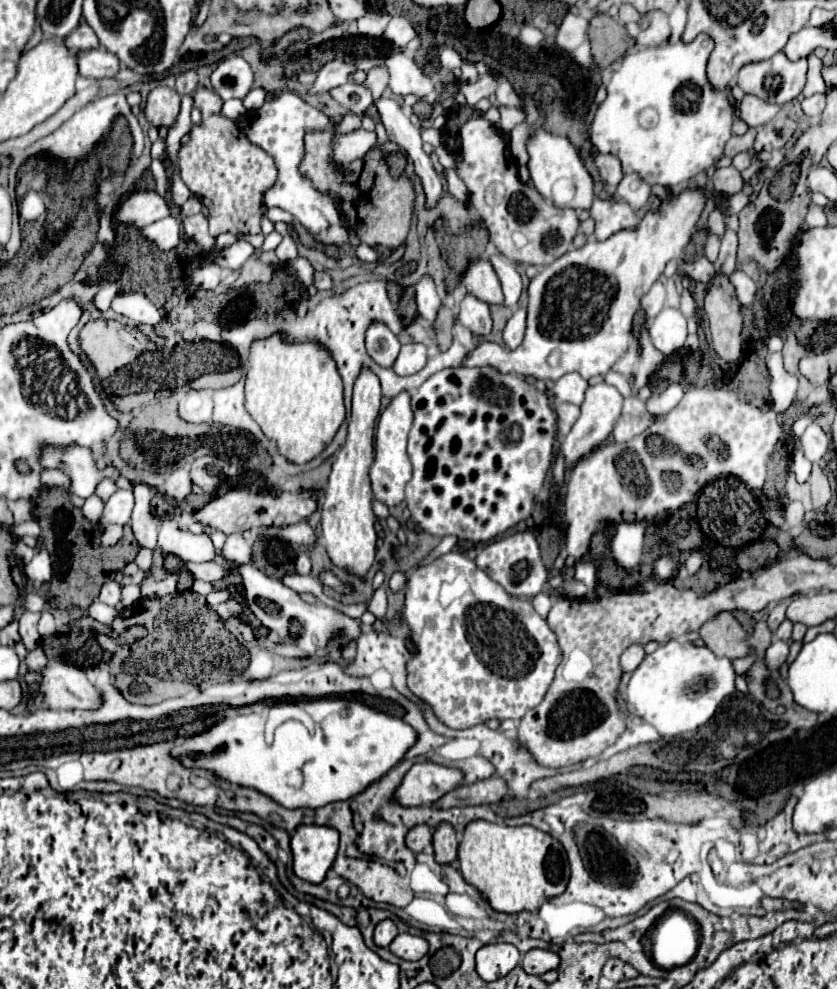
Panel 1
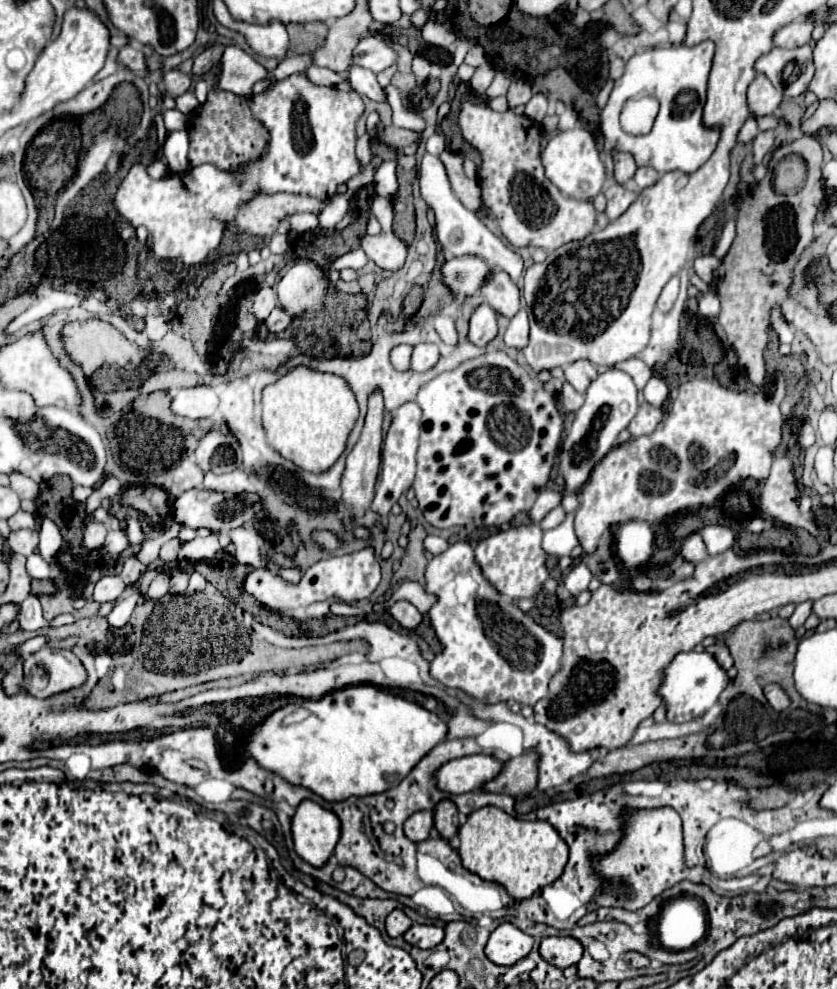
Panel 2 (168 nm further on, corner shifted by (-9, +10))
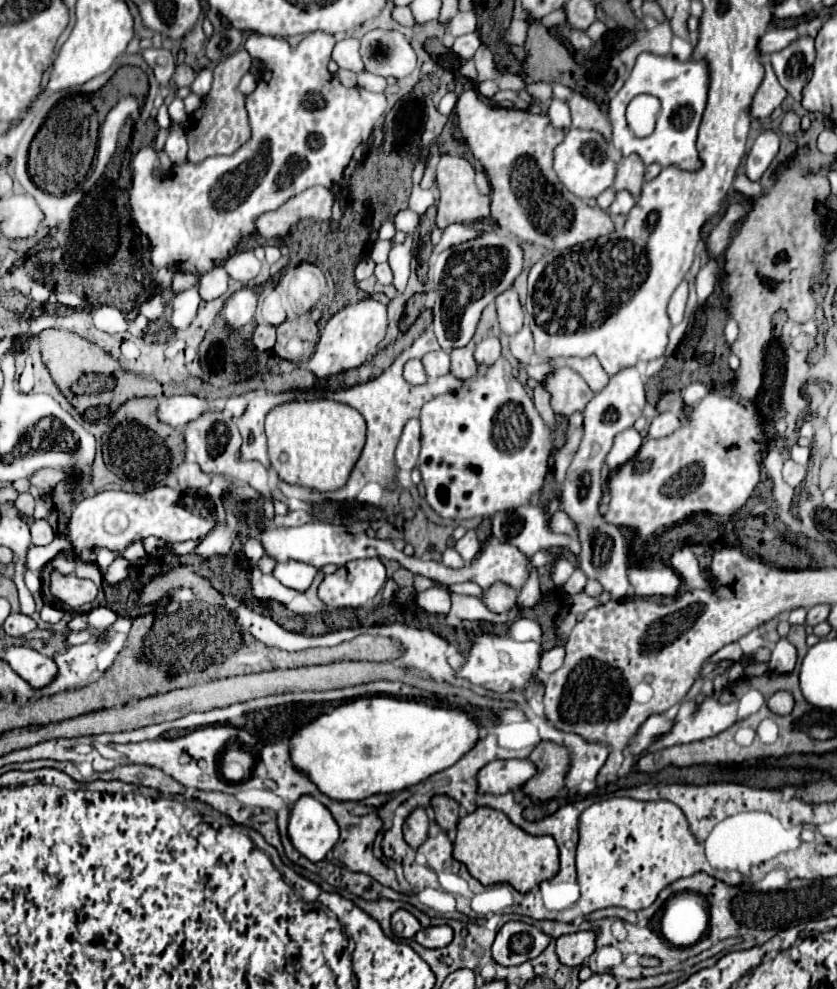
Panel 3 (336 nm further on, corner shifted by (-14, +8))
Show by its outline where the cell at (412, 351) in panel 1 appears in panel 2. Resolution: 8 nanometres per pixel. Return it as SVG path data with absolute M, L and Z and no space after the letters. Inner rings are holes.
M421 343L413 347L413 359L411 359L411 369L417 373L425 373L433 369L439 361L439 347L433 343Z

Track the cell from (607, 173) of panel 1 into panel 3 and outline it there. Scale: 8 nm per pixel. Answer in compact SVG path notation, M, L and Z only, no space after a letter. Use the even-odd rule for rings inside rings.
M628 155L622 157L618 163L618 173L616 173L616 181L614 181L614 189L616 191L630 191L636 199L640 195L642 183L644 183L644 163L638 155Z

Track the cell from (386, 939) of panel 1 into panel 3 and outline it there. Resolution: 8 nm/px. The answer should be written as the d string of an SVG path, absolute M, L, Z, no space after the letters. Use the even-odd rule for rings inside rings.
M400 909L392 915L392 931L394 931L396 937L408 939L408 937L414 937L420 931L420 923L412 913Z

